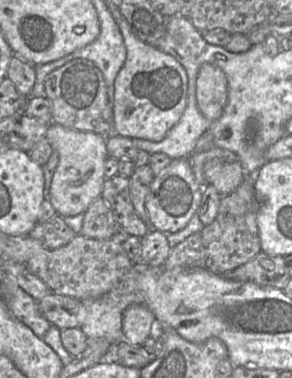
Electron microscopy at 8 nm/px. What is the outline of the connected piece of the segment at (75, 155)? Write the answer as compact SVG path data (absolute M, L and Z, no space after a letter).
M50 123L46 139L59 156L51 181L49 201L61 217L84 214L92 202L101 196L105 182L105 161L108 158L107 139L97 133L78 131L56 123Z

